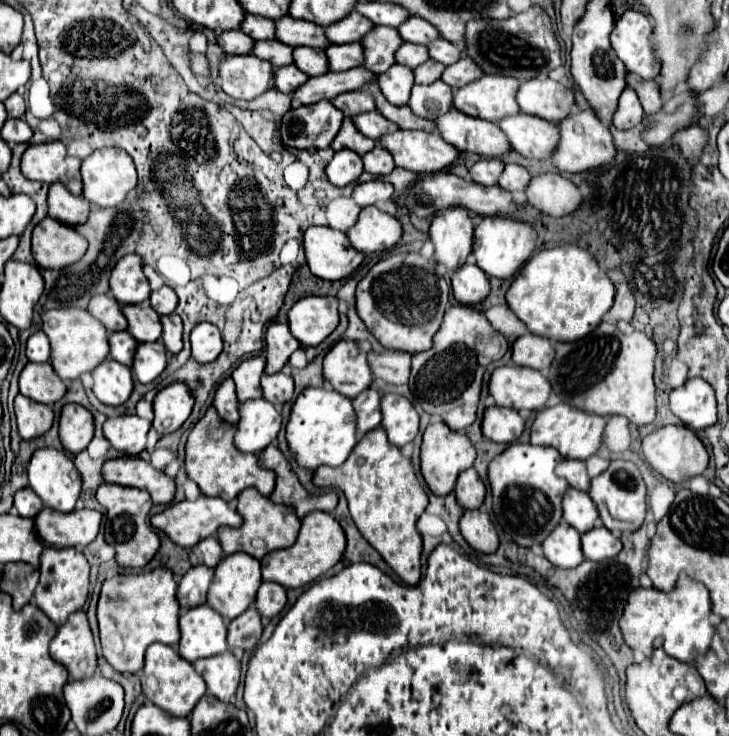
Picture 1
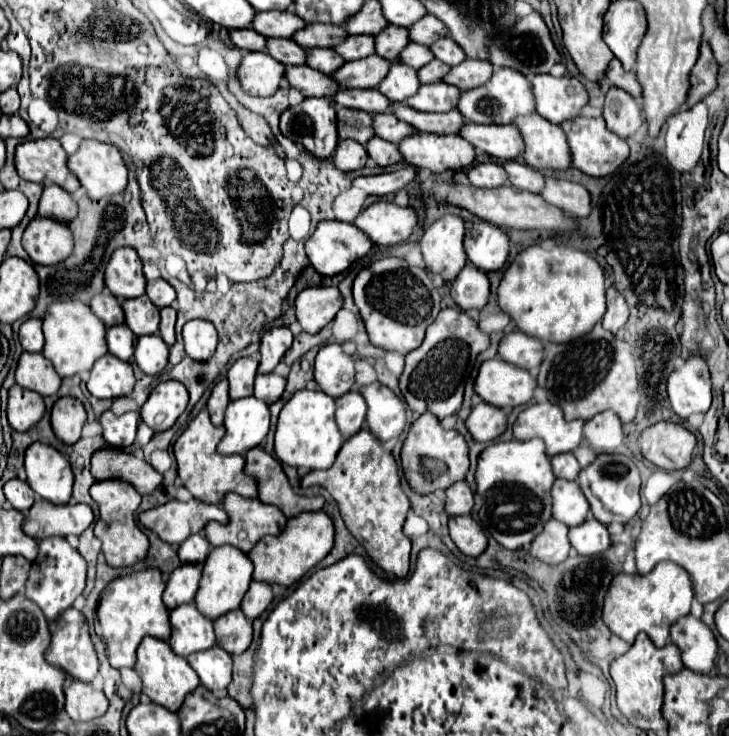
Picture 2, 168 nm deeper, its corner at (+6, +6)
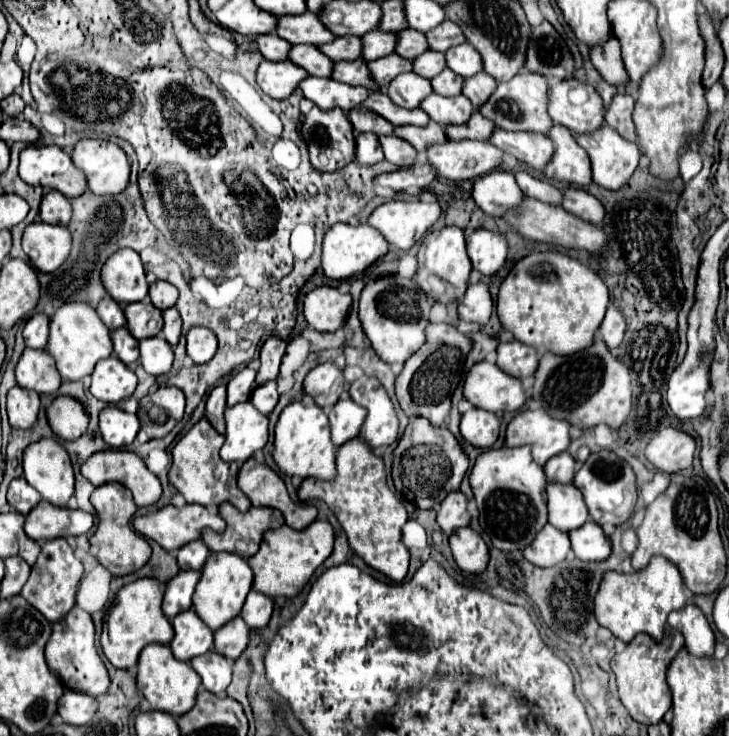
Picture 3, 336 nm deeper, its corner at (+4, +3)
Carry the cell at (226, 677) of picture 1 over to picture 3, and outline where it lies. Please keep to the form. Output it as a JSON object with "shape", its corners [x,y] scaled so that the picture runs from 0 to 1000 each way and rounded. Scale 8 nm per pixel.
{"shape":[[[285,885],[283,890],[272,890],[272,895],[263,895],[261,901],[263,901],[266,912],[272,912],[272,917],[277,920],[277,931],[288,942],[302,944],[316,931],[318,904],[307,890],[296,887],[296,885]]]}

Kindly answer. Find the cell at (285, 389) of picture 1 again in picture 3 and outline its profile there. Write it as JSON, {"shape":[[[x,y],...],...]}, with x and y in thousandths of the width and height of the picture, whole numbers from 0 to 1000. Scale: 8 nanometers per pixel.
{"shape":[[[368,518],[362,523],[354,523],[343,539],[343,548],[359,558],[362,564],[368,564],[379,548],[381,548],[381,520],[379,518]]]}

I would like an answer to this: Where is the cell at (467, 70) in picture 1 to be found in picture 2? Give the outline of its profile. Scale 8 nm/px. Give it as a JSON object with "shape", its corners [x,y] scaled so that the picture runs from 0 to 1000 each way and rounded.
{"shape":[[[636,82],[634,87],[623,90],[615,103],[609,106],[612,114],[623,114],[631,122],[656,120],[658,114],[667,114],[675,106],[678,90],[669,82]]]}

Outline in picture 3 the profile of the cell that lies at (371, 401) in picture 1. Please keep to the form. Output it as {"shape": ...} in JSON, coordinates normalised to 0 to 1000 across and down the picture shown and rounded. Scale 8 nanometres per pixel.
{"shape":[[[480,539],[466,542],[458,556],[453,558],[453,583],[455,583],[455,602],[466,607],[469,602],[494,591],[494,580],[502,569],[502,556],[486,548]]]}

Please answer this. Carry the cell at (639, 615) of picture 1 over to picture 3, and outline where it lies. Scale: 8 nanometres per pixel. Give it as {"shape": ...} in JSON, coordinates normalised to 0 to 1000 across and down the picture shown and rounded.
{"shape":[[[897,757],[886,773],[872,779],[845,779],[834,776],[823,792],[820,808],[815,814],[818,844],[837,855],[848,868],[864,874],[875,860],[889,860],[894,868],[908,868],[914,857],[914,838],[922,830],[941,825],[944,814],[938,808],[938,789],[930,770],[916,760]]]}

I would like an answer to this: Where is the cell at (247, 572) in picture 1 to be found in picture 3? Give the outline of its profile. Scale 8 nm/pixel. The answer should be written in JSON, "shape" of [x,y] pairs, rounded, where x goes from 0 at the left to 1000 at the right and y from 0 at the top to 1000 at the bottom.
{"shape":[[[288,751],[288,760],[283,760],[277,784],[269,795],[269,806],[263,814],[263,825],[269,830],[272,822],[272,836],[280,841],[280,846],[296,857],[324,836],[329,836],[329,827],[335,822],[335,814],[346,798],[346,773],[337,765],[335,757],[321,754],[321,751]]]}

